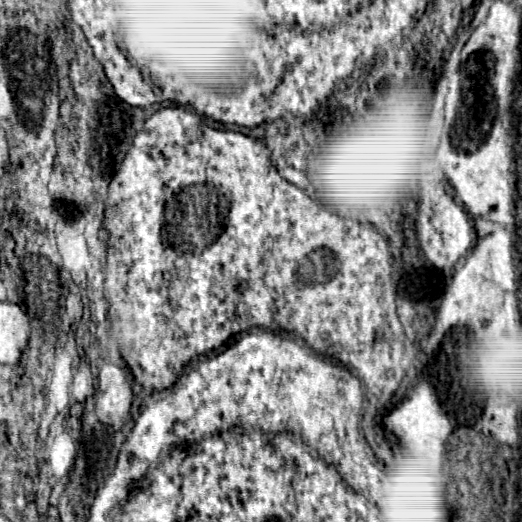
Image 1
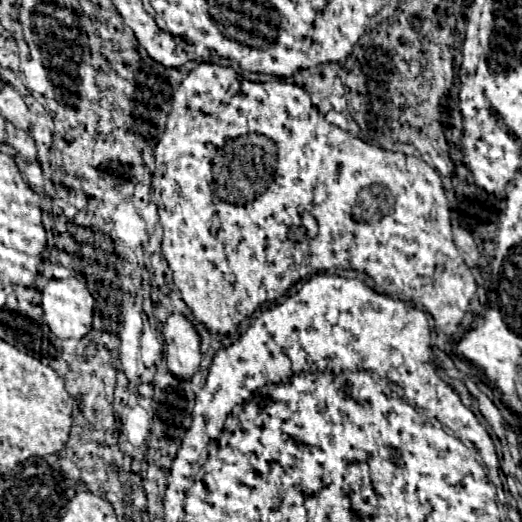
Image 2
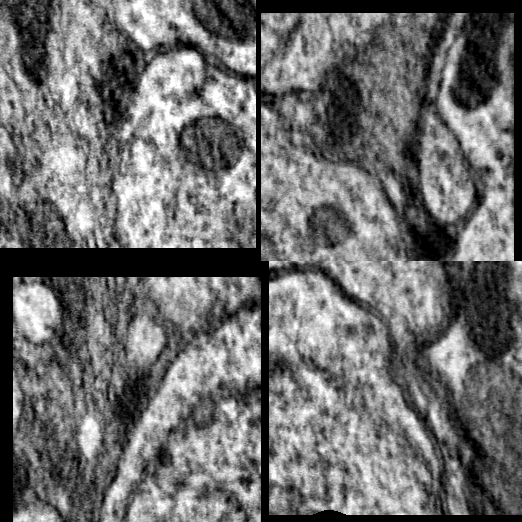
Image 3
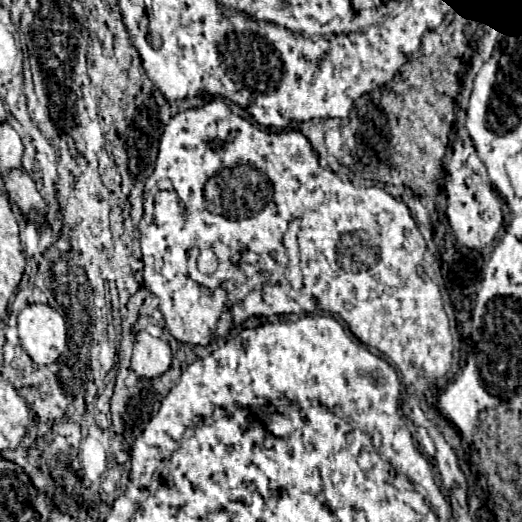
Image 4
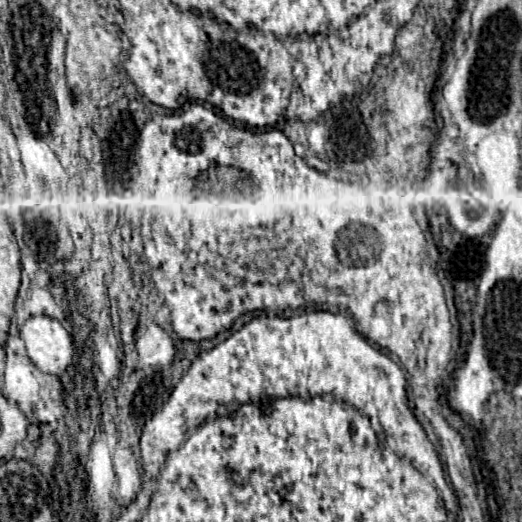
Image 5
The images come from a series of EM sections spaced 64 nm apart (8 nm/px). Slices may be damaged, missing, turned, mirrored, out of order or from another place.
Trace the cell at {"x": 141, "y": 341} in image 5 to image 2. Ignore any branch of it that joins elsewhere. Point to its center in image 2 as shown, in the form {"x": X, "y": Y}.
{"x": 183, "y": 339}

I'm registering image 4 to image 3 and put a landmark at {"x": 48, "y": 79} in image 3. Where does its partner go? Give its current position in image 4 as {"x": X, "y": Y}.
{"x": 71, "y": 128}

